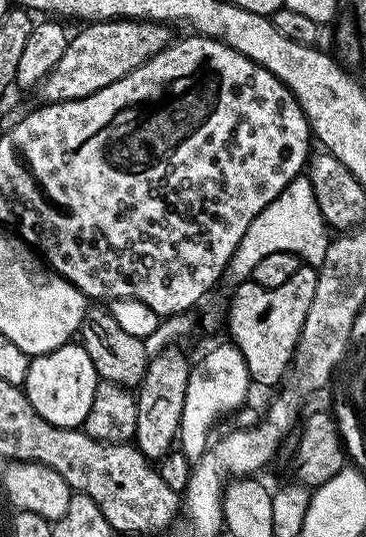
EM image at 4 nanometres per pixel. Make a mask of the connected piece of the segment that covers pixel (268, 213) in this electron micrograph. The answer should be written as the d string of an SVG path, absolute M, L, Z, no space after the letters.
M299 175L257 215L251 226L247 226L247 234L243 234L229 263L228 279L233 279L233 282L248 281L252 277L249 275L253 268L259 267L268 256L277 256L280 252L294 252L305 259L302 261L306 265L320 266L323 262L321 228L323 229L323 221L317 211L309 177Z

